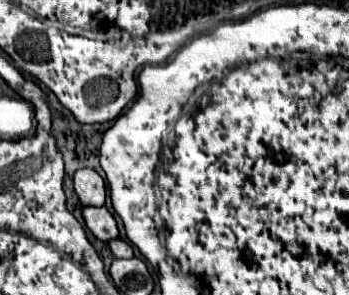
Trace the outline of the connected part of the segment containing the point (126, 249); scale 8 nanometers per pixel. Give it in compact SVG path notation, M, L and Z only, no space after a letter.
M111 239L109 243L109 249L115 257L133 257L133 249L127 241L121 241L121 239Z

